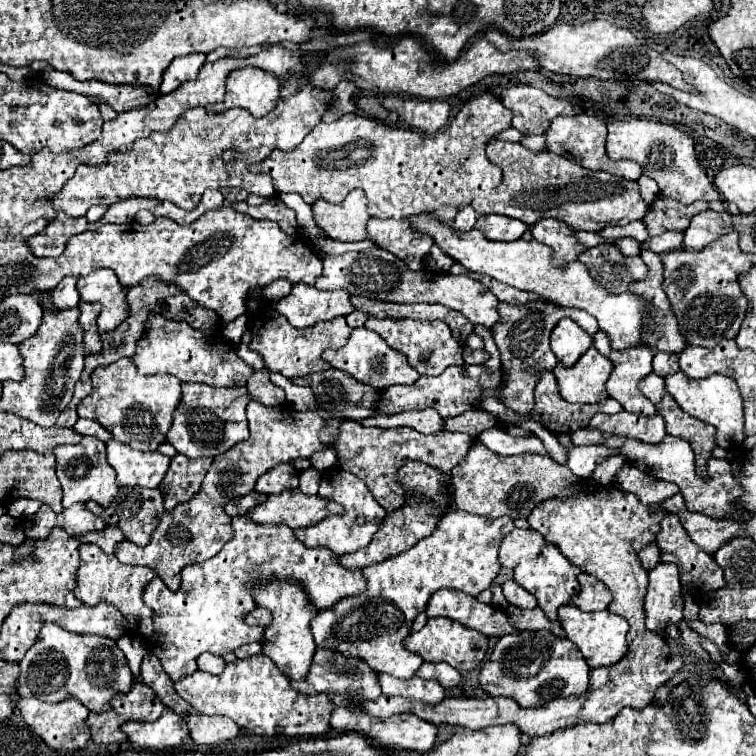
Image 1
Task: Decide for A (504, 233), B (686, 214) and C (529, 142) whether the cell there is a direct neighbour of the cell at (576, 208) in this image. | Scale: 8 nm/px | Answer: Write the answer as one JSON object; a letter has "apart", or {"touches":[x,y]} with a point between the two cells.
{"A":{"touches":[507,215]},"B":{"touches":[646,212]},"C":{"touches":[530,150]}}

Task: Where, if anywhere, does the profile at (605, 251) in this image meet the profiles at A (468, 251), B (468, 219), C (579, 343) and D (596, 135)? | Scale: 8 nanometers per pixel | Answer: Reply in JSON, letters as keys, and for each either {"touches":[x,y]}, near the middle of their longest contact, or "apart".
{"A":{"touches":[598,280]},"B":"apart","C":"apart","D":"apart"}

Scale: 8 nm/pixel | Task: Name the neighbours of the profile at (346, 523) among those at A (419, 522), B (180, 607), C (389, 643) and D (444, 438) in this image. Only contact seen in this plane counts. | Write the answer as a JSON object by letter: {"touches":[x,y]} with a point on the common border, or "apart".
{"A":{"touches":[370,540]},"B":{"touches":[314,547]},"C":"apart","D":{"touches":[366,486]}}

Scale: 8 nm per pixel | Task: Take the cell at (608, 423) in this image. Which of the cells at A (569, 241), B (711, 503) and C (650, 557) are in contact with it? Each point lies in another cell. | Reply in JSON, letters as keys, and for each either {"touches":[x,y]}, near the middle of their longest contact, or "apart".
{"A":"apart","B":{"touches":[625,437]},"C":"apart"}

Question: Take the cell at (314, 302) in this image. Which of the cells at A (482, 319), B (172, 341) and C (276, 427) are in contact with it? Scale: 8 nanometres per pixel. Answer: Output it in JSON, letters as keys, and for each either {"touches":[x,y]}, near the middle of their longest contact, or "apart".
{"A":{"touches":[332,290]},"B":"apart","C":"apart"}

